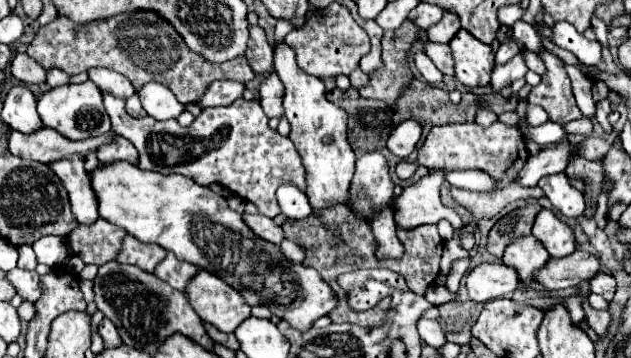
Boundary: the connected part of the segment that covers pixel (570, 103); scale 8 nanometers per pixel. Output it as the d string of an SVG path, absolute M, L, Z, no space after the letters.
M542 49L538 55L546 65L546 73L542 75L540 85L530 89L528 103L540 105L548 113L550 121L556 121L560 125L580 119L582 113L580 109L576 109L576 101L572 95L568 73L564 69L564 61L554 53L550 53L548 49Z

